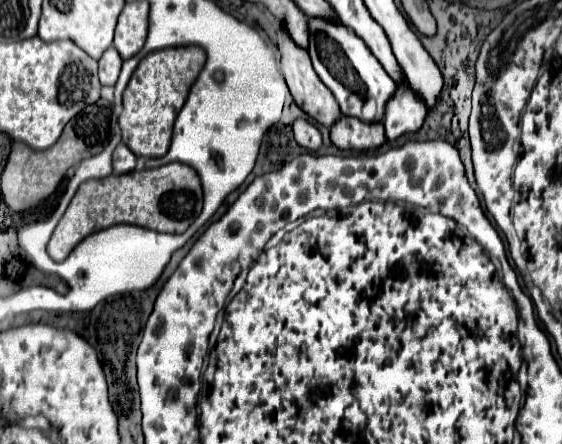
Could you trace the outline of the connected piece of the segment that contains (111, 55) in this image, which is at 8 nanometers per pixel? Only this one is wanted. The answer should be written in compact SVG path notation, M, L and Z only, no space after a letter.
M113 46L99 58L99 80L101 80L103 86L113 86L117 82L121 64L123 64L123 60L115 52Z

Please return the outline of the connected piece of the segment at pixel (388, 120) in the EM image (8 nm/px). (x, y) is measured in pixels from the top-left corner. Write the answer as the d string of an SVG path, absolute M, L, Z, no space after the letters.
M405 80L405 88L395 88L395 94L389 98L389 104L385 106L385 136L389 140L395 140L401 134L419 130L425 120L425 114L425 100L421 100L421 96L417 96L417 92L409 88L409 80Z

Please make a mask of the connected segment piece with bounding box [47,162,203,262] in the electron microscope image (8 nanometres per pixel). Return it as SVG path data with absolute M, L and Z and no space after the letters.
M171 162L153 170L135 170L121 176L111 174L103 180L87 180L79 186L67 212L57 224L47 244L47 254L55 262L61 262L85 236L93 234L95 228L103 230L115 224L135 224L155 232L181 234L201 214L201 204L203 194L199 176L191 166L181 162Z

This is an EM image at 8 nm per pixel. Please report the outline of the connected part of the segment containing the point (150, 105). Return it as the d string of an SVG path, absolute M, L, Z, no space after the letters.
M179 46L165 48L147 54L135 68L125 92L123 92L123 112L119 116L119 126L123 132L123 144L129 146L137 156L161 158L167 154L171 144L173 122L183 108L189 88L199 76L205 64L205 52L199 46Z

